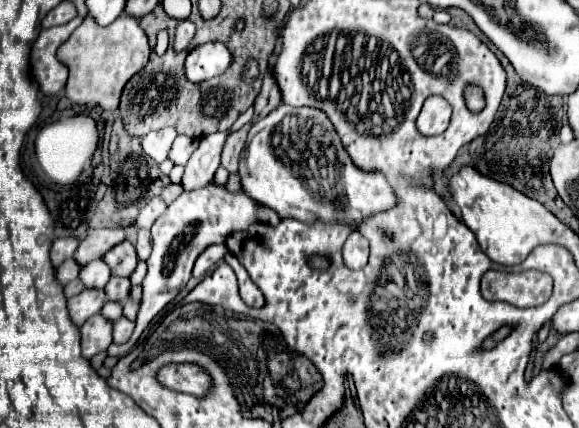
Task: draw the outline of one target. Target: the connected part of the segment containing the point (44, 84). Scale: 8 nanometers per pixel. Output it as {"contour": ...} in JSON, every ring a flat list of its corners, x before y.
{"contour":[[75,18,67,24,53,26,47,30,41,30,37,42,31,50,31,68,33,76,39,82,39,88,43,94,57,94,65,88,69,68,57,58,57,48,73,34,73,30,83,22,83,18]]}

